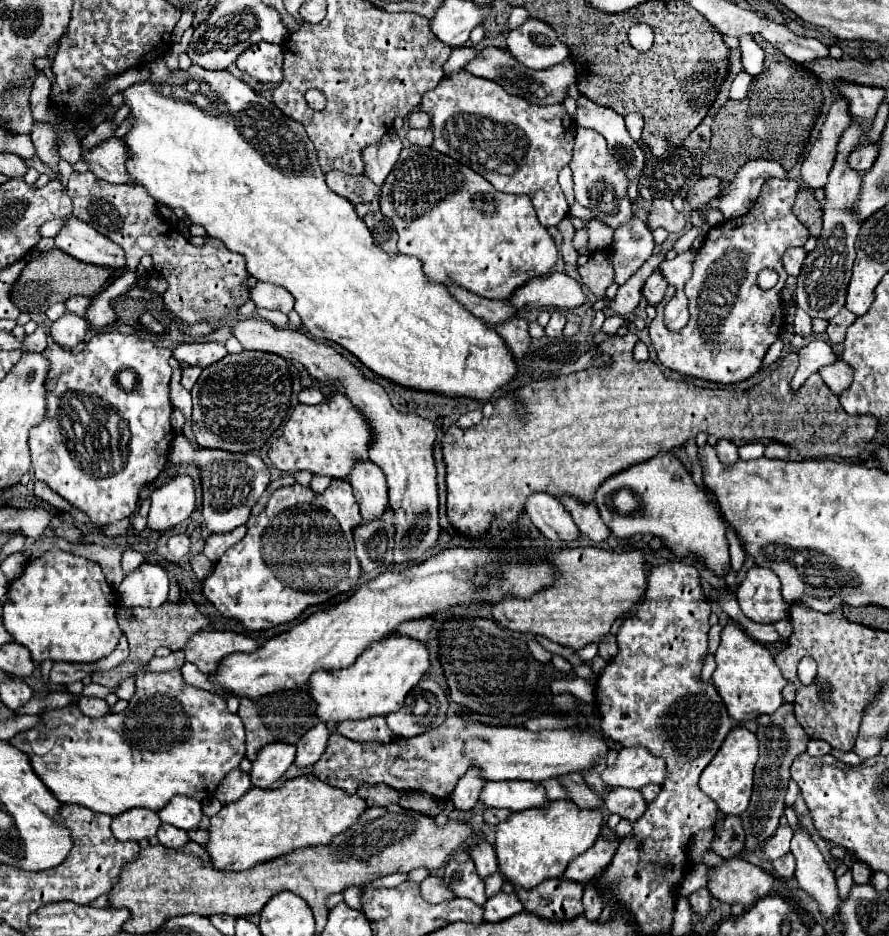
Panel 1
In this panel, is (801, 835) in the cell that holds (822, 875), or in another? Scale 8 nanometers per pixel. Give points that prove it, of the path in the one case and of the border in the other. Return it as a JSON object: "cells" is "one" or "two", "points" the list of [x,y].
{"cells":"one","points":[[808,857]]}

